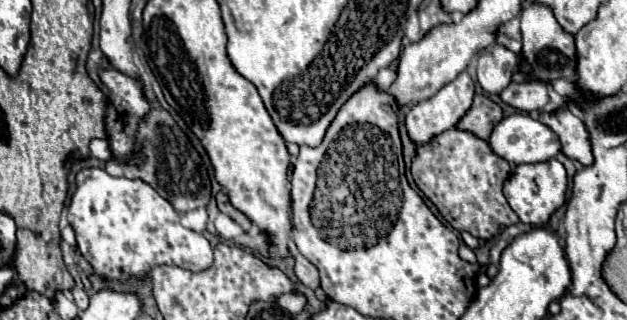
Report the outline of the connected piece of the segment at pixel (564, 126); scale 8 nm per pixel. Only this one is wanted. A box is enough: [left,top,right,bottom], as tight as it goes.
[538,107,594,165]

